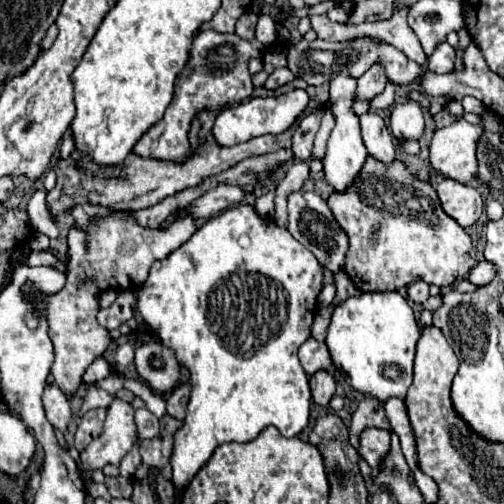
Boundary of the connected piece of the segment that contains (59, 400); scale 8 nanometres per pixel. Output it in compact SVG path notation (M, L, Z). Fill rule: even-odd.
M51 383L51 385L45 387L43 407L45 407L45 415L47 415L49 423L65 433L67 427L69 427L69 423L71 423L73 413L71 413L71 407L69 407L67 395L55 383Z

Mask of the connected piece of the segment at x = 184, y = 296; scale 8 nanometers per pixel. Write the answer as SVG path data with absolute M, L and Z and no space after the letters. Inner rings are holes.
M237 205L231 207L215 217L211 217L203 227L195 231L195 235L183 243L177 251L173 251L169 257L155 261L151 267L151 273L143 287L135 289L137 297L137 309L141 317L149 323L149 327L159 335L161 343L169 349L175 351L175 357L179 363L183 363L189 373L191 373L191 399L187 405L187 415L183 419L183 427L175 433L175 443L173 443L173 453L171 453L171 467L173 467L173 485L177 489L187 487L187 483L197 475L197 471L211 459L215 447L237 441L245 443L251 441L259 435L264 427L275 426L283 437L297 437L309 423L309 405L311 405L311 391L309 391L309 379L297 359L297 349L301 343L305 343L311 337L311 323L315 317L315 305L317 305L317 295L323 287L323 271L315 255L305 249L285 227L275 225L271 219L261 219L257 211L251 205Z

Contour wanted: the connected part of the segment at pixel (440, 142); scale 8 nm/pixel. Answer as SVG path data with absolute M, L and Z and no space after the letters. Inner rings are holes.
M463 117L437 129L429 145L431 167L459 183L473 181L477 177L475 147L481 133L483 125L471 125Z

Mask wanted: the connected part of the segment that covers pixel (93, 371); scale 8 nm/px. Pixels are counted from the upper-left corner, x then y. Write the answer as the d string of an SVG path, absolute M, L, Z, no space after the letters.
M99 357L99 359L95 359L95 361L89 365L89 369L87 369L85 375L83 375L83 381L85 381L85 383L97 383L97 381L109 377L111 373L113 373L111 365L109 365L103 357Z

